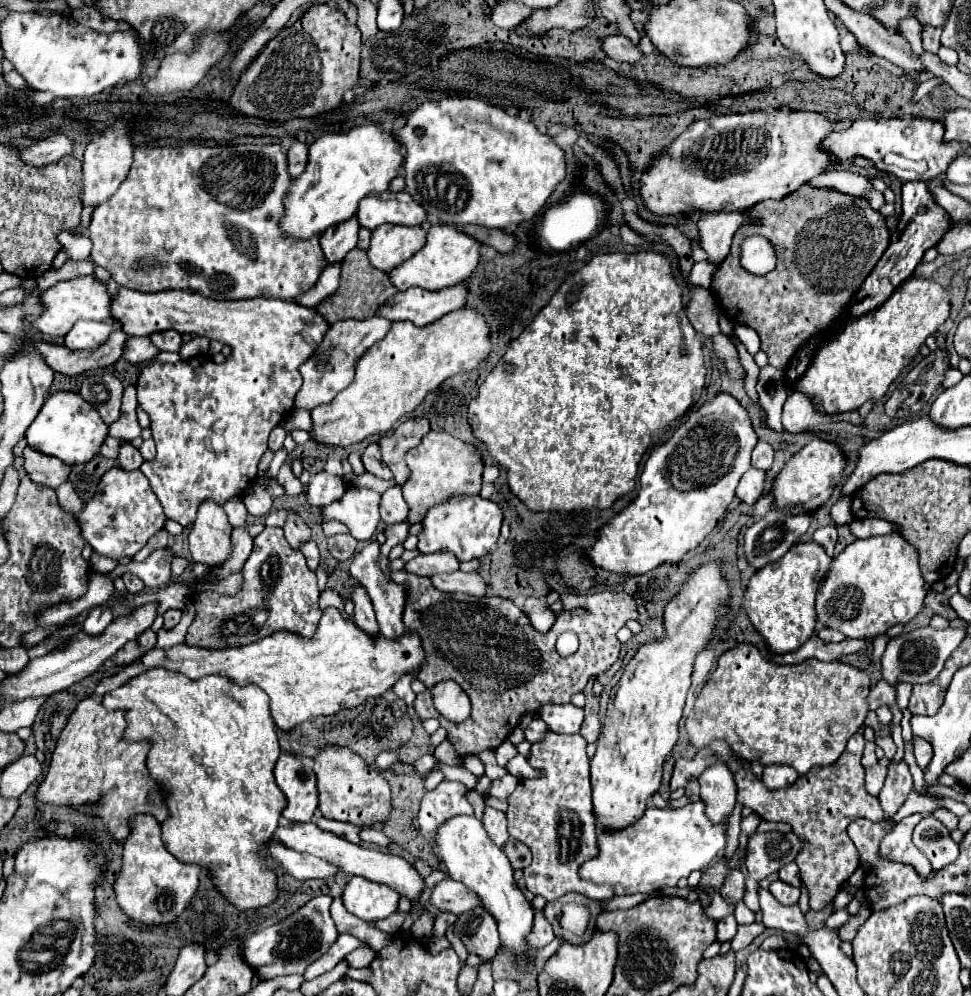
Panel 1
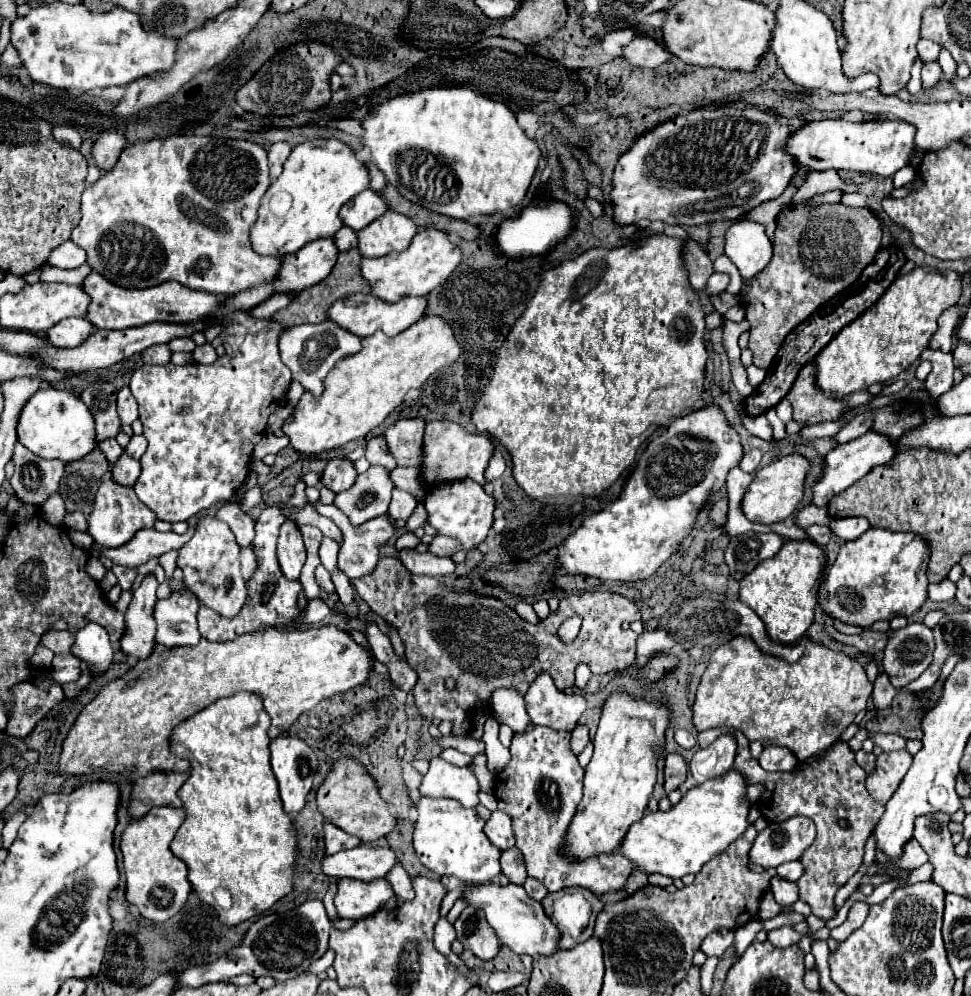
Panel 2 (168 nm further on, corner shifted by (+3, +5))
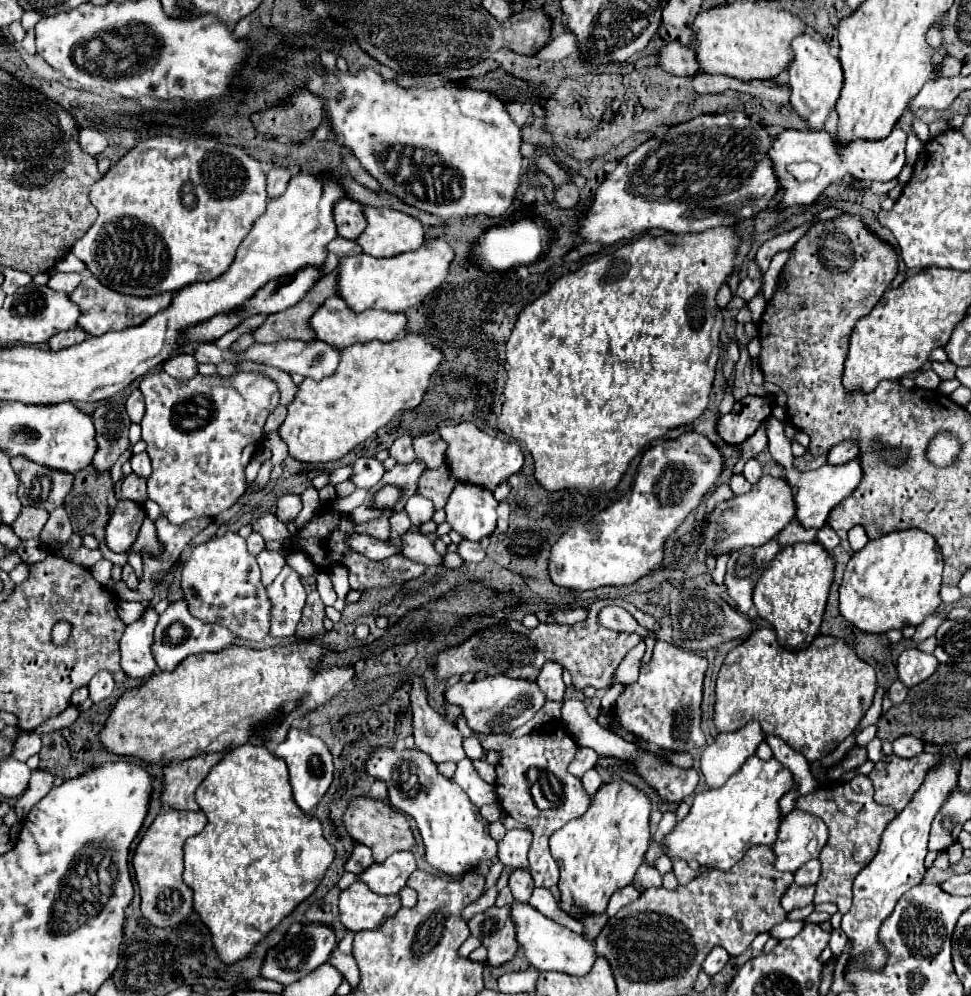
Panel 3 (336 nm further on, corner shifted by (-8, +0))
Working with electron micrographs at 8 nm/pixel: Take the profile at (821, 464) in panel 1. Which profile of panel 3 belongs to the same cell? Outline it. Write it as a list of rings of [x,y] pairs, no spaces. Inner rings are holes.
[[[763,475],[749,493],[745,495],[735,495],[729,501],[717,503],[711,517],[707,519],[707,535],[703,535],[703,525],[697,525],[693,533],[679,537],[677,545],[687,547],[689,555],[695,557],[693,553],[703,545],[705,553],[709,555],[723,555],[723,553],[733,553],[741,547],[759,547],[773,539],[775,535],[781,533],[785,525],[795,517],[795,501],[793,501],[793,491],[789,491],[789,485],[785,479],[775,479],[771,475]]]

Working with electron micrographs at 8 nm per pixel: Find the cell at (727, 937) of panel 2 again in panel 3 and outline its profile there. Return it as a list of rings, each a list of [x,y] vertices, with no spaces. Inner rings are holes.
[[[715,947],[715,949],[707,955],[707,959],[703,961],[703,971],[705,971],[709,977],[713,977],[715,973],[719,973],[719,971],[725,967],[727,961],[729,961],[727,951],[725,951],[723,947]]]

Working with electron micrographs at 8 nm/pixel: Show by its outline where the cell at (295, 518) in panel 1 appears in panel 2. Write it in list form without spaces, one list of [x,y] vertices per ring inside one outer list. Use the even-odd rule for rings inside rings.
[[[284,522],[278,538],[278,562],[286,578],[298,578],[306,562],[306,546],[302,532],[294,522]]]

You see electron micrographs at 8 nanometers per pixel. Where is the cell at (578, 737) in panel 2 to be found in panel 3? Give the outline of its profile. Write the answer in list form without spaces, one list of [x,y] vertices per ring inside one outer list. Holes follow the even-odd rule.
[[[581,747],[575,755],[575,759],[569,763],[569,773],[571,775],[577,775],[577,777],[583,777],[585,771],[589,771],[597,761],[597,753],[593,749],[587,749],[587,747]]]

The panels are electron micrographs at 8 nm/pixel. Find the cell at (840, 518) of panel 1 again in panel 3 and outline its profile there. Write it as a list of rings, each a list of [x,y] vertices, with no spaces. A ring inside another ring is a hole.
[[[791,521],[789,527],[785,527],[785,531],[777,535],[777,543],[783,547],[797,541],[815,541],[815,535],[817,535],[817,529],[805,529],[797,521]]]

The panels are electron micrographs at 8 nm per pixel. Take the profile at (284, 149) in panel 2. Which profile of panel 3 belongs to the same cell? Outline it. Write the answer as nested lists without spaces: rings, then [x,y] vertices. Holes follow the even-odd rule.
[[[273,167],[267,173],[267,197],[269,199],[281,197],[285,193],[285,187],[287,187],[289,179],[291,179],[291,173],[285,167]]]

